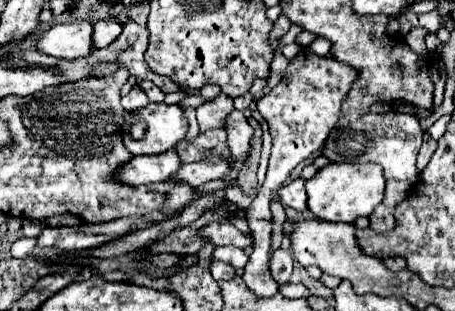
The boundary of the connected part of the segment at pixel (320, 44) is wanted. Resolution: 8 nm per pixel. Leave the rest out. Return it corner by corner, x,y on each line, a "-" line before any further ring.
316,38
316,40
310,44
310,48
312,48
312,52
318,54
318,56
330,56
332,44
330,44
330,40
326,40
326,38

